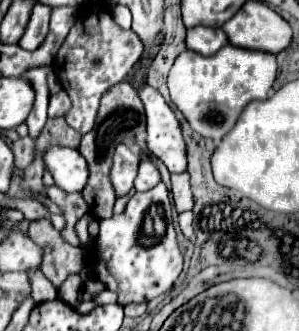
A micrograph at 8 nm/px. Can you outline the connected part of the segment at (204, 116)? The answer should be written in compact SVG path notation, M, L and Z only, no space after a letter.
M223 46L215 56L207 58L197 52L183 52L169 72L169 92L175 106L185 114L191 128L203 138L219 144L239 120L243 108L253 100L265 100L277 74L275 56L265 52Z

